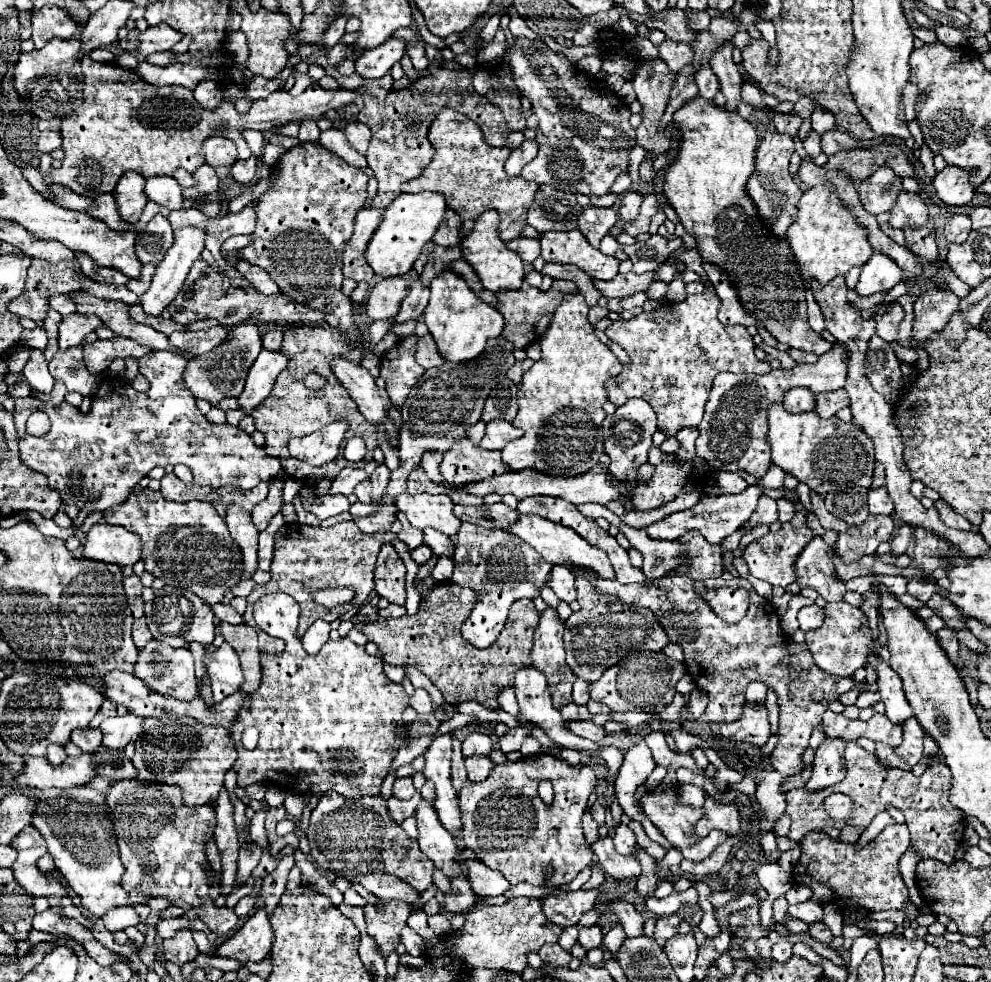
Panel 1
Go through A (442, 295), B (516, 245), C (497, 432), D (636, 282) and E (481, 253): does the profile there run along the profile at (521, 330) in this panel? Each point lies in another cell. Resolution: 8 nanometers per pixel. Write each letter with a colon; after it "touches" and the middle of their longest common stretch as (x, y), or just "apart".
A: touches (502, 316)
B: apart
C: apart
D: apart
E: touches (510, 289)

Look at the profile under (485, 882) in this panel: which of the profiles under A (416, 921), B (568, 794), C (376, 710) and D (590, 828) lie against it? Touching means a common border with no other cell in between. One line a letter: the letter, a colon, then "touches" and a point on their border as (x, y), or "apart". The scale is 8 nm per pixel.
A: apart
B: touches (492, 868)
C: apart
D: apart

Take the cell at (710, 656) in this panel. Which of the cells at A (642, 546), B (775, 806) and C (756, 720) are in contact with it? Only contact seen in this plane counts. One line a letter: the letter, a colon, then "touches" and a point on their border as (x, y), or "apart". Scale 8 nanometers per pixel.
A: touches (656, 578)
B: touches (780, 773)
C: touches (732, 721)

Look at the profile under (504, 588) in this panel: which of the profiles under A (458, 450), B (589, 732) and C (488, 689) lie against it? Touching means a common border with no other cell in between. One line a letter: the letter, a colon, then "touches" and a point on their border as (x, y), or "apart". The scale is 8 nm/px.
A: apart
B: apart
C: touches (469, 616)

